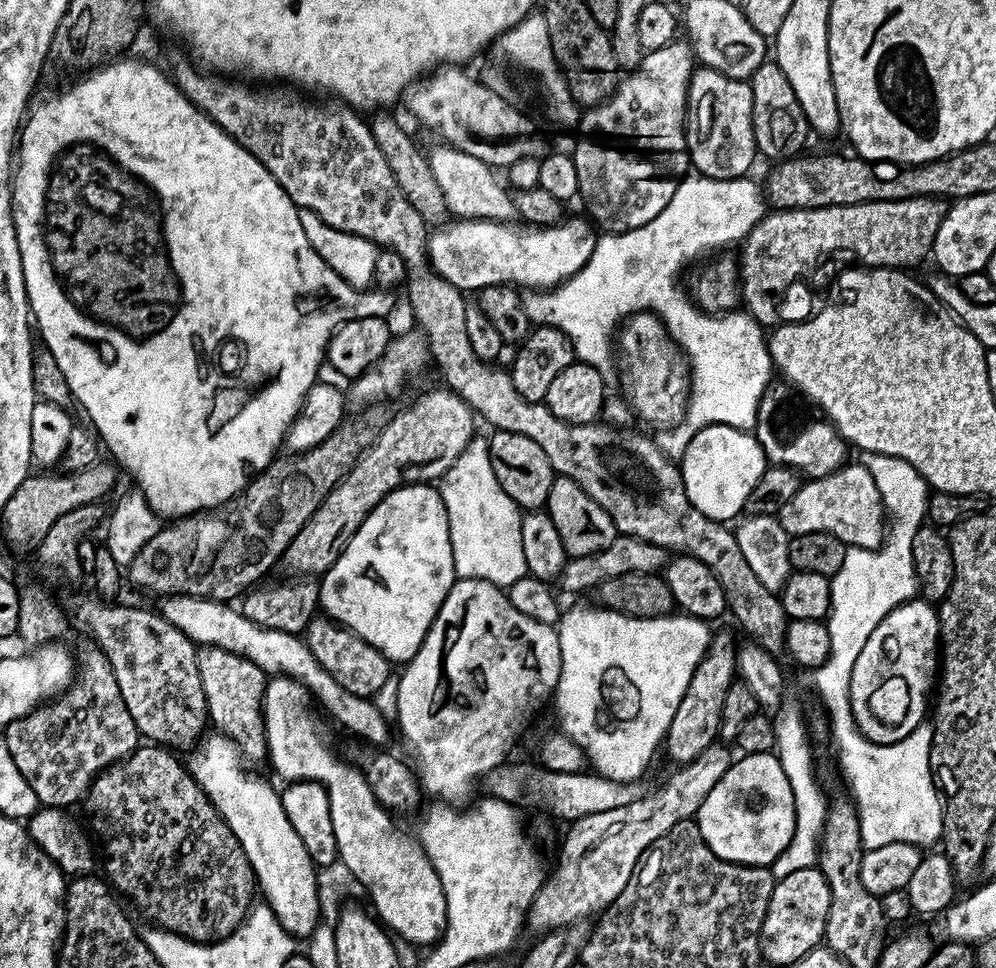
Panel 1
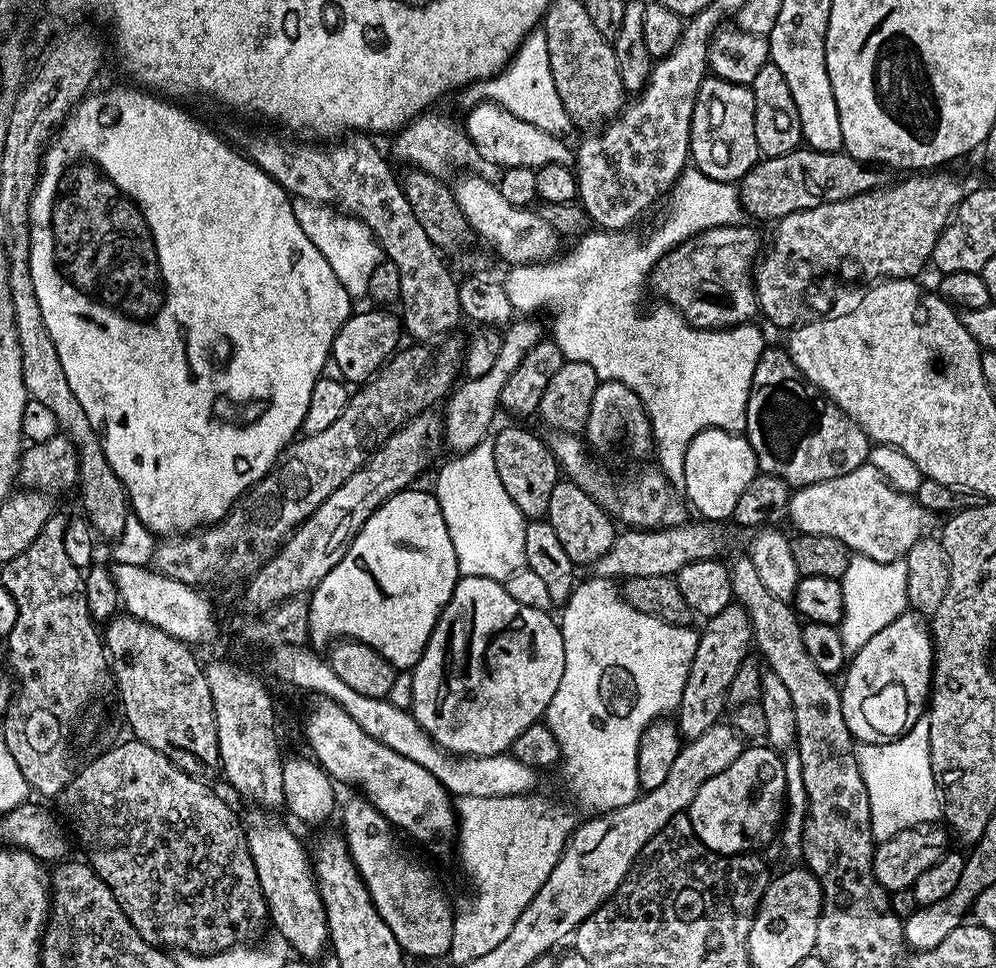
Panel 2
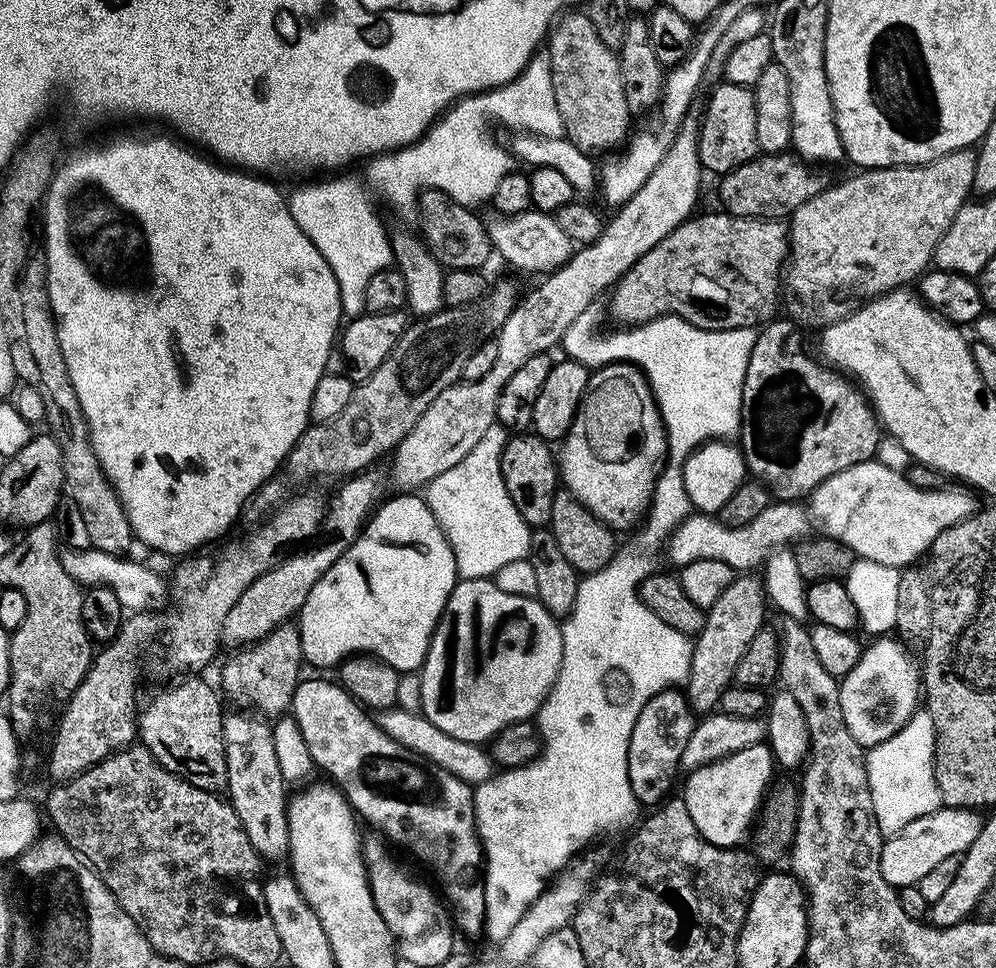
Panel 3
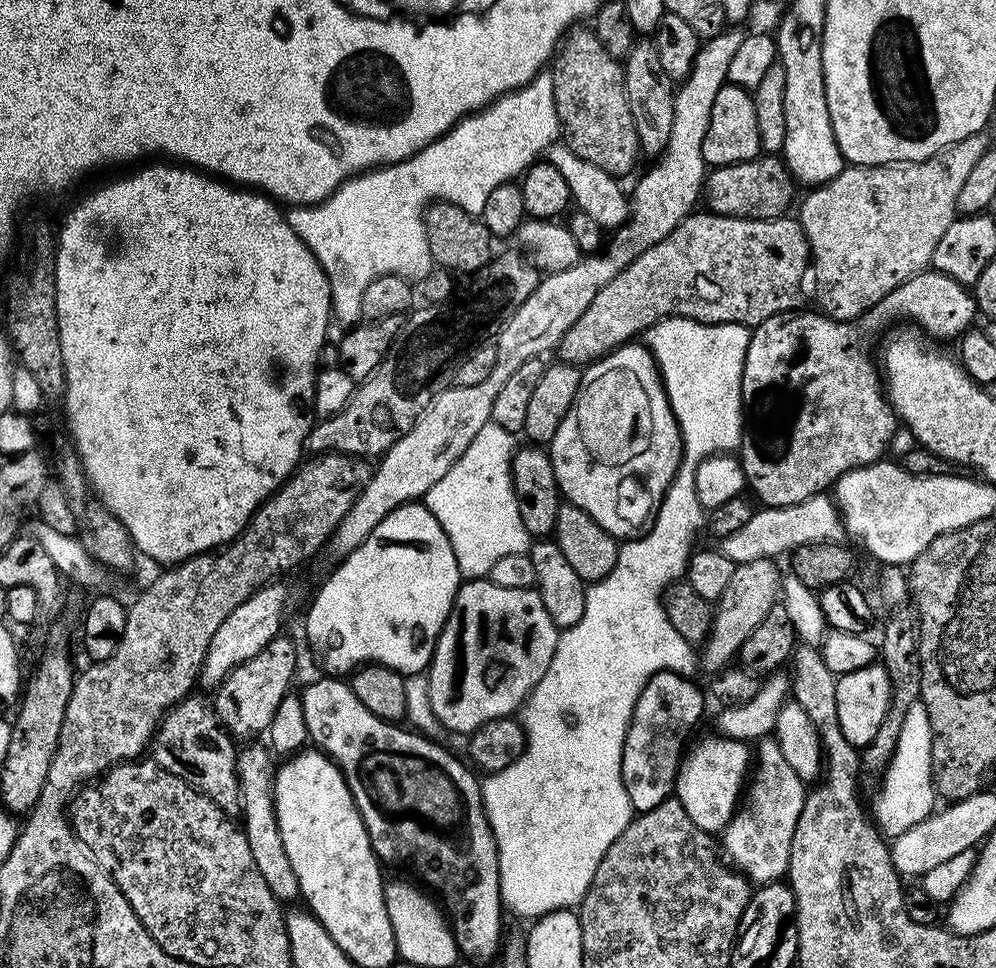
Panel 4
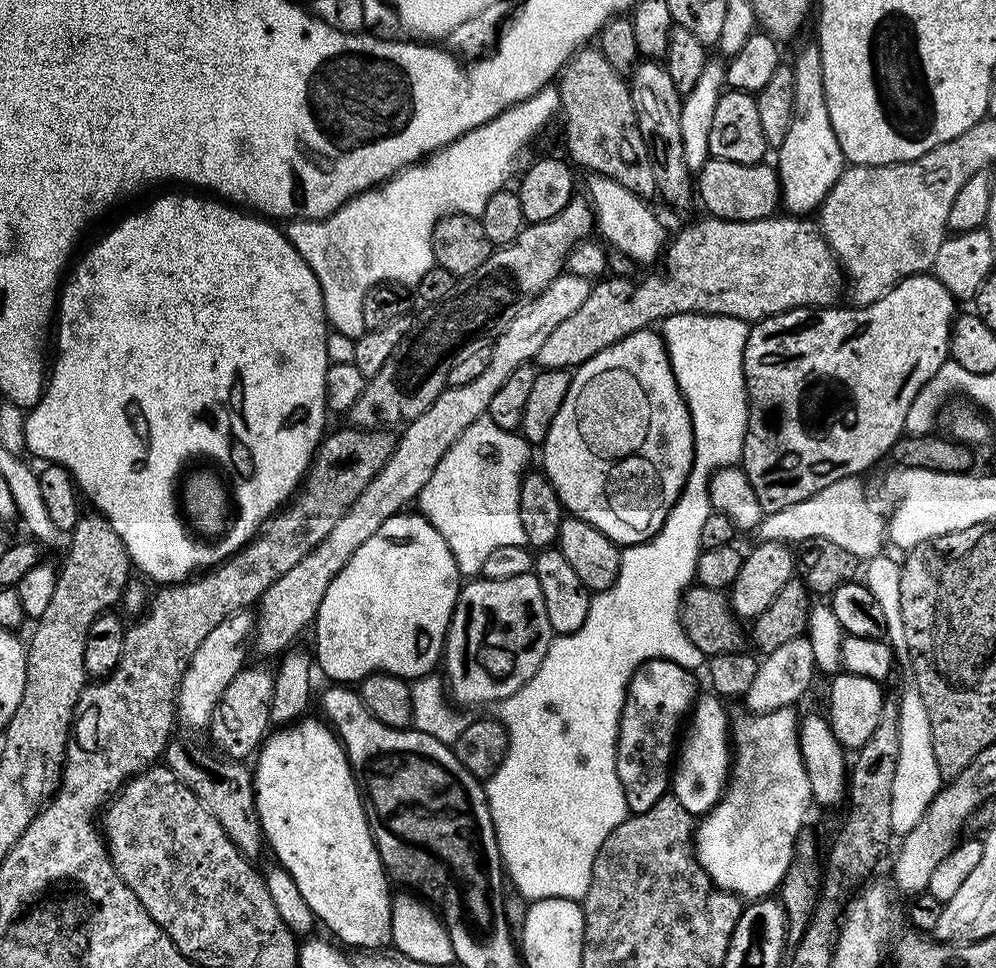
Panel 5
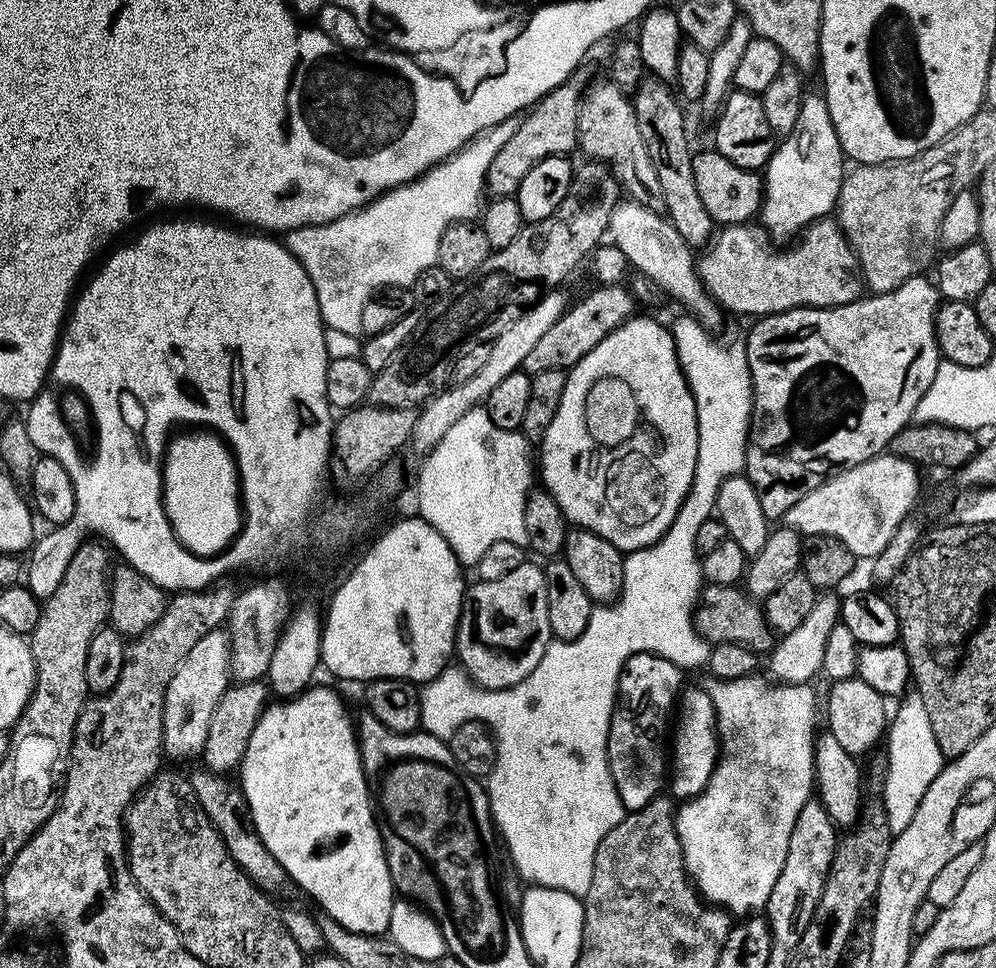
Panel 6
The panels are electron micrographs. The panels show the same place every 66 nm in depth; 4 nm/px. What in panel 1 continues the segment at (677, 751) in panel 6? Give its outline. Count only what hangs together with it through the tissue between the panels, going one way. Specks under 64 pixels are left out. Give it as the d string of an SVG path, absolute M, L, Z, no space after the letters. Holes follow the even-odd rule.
M775 751L762 754L741 755L733 759L732 765L718 778L714 790L706 794L706 802L697 810L694 817L698 830L718 858L735 864L749 864L755 868L768 868L790 846L790 838L796 829L796 807L794 790L790 790L790 778L782 770L782 762Z

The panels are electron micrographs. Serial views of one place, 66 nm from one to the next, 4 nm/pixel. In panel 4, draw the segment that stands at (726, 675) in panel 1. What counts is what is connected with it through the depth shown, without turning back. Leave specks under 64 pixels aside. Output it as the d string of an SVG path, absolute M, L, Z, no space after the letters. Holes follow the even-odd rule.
M754 558L754 562L737 564L734 574L730 577L730 586L726 586L726 590L722 590L722 598L715 601L712 628L702 645L704 653L701 651L698 656L699 667L704 667L708 674L722 672L729 667L739 657L740 648L746 642L746 638L750 638L750 634L758 630L758 622L762 622L762 618L766 618L766 614L770 614L770 610L777 607L778 597L782 592L782 571L780 572L776 564L779 563L772 558Z

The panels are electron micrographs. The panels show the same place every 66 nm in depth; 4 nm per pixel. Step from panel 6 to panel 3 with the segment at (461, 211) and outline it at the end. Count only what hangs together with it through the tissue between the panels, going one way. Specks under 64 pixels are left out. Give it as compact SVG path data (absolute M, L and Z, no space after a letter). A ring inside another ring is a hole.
M533 55L520 74L501 88L489 88L487 92L457 100L415 144L375 157L368 168L373 186L392 204L415 205L421 191L429 188L450 194L459 204L486 204L491 201L498 182L514 168L511 151L488 133L488 120L501 120L520 134L546 138L564 136L547 55ZM328 180L325 184L308 184L305 188L294 189L292 193L289 191L286 199L290 214L294 222L298 222L302 234L318 246L318 254L322 254L330 270L334 270L340 301L345 306L363 305L366 282L394 260L389 229L384 229L363 186L356 180Z

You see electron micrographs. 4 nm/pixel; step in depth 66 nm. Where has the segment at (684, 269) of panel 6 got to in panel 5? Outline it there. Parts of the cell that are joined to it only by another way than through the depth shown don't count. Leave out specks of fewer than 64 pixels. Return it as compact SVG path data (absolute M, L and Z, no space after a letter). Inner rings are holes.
M592 174L588 178L587 199L594 209L595 231L600 231L605 236L603 239L613 249L628 255L637 265L644 266L659 256L661 259L666 248L666 236L664 240L664 228L660 225L659 218L648 209L649 201L636 196L625 186L612 181L610 177Z

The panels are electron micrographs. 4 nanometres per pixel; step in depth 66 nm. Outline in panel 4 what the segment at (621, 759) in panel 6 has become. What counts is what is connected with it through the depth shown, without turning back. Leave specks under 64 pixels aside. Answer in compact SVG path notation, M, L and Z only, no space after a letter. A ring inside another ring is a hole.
M659 672L646 682L642 694L638 694L638 702L634 706L634 714L630 718L630 726L626 730L626 742L622 754L622 786L626 786L626 794L630 798L633 809L637 813L654 810L662 802L673 795L676 787L676 771L685 755L684 743L688 735L696 728L700 715L704 712L704 696L694 681L679 672Z

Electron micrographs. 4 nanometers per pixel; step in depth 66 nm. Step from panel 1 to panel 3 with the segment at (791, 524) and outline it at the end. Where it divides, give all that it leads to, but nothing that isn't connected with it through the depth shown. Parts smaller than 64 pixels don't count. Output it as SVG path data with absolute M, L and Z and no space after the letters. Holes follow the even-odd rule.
M873 458L862 462L858 466L850 466L822 482L810 494L806 508L816 519L816 524L821 533L827 534L832 539L850 546L861 560L878 562L882 566L905 569L915 565L920 555L931 549L934 538L942 534L950 526L977 511L978 504L972 501L973 493L959 492L956 488L943 486L932 491L919 489L909 482L903 471L895 472L888 464L879 464L879 459Z

